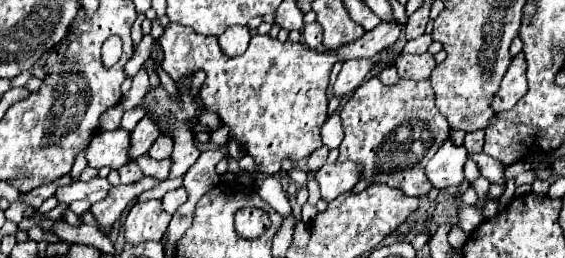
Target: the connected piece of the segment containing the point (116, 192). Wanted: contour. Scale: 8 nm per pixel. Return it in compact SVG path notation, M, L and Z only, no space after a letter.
M142 177L138 183L132 185L116 185L110 189L110 193L96 205L92 205L92 213L98 219L98 223L106 229L106 233L110 231L112 223L120 217L120 213L134 201L134 197L138 197L140 193L152 189L160 185L158 179L150 179L150 177Z

